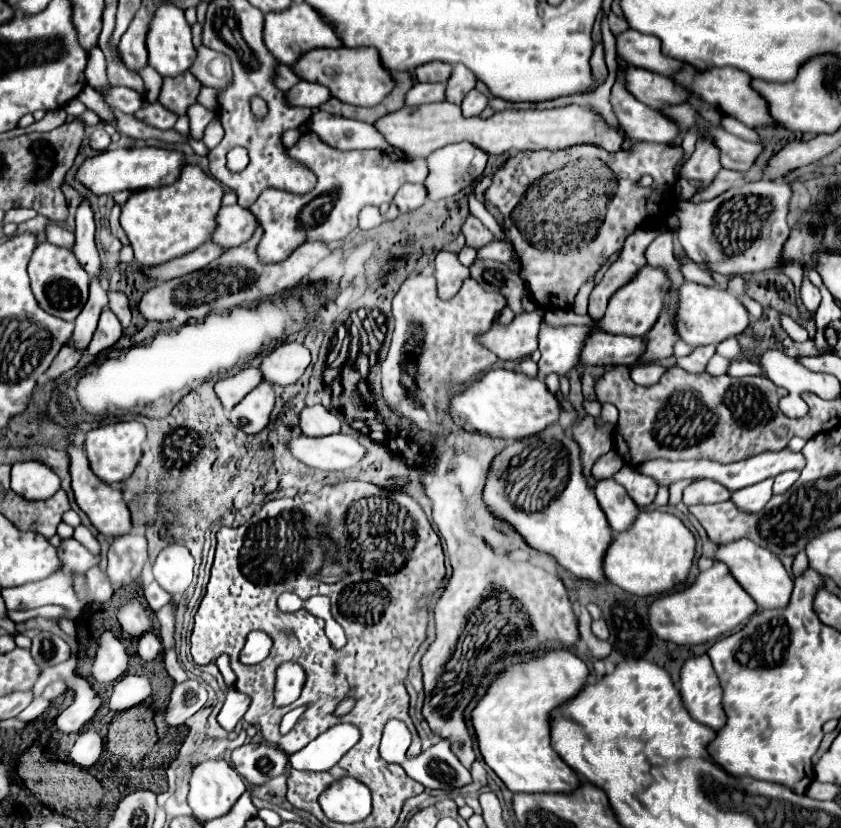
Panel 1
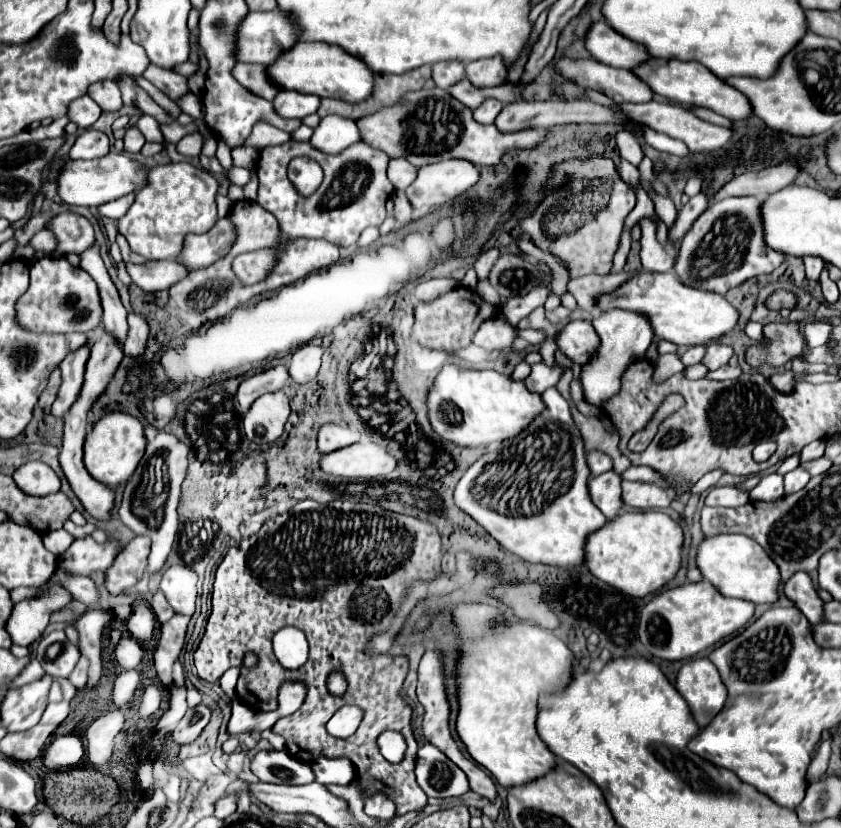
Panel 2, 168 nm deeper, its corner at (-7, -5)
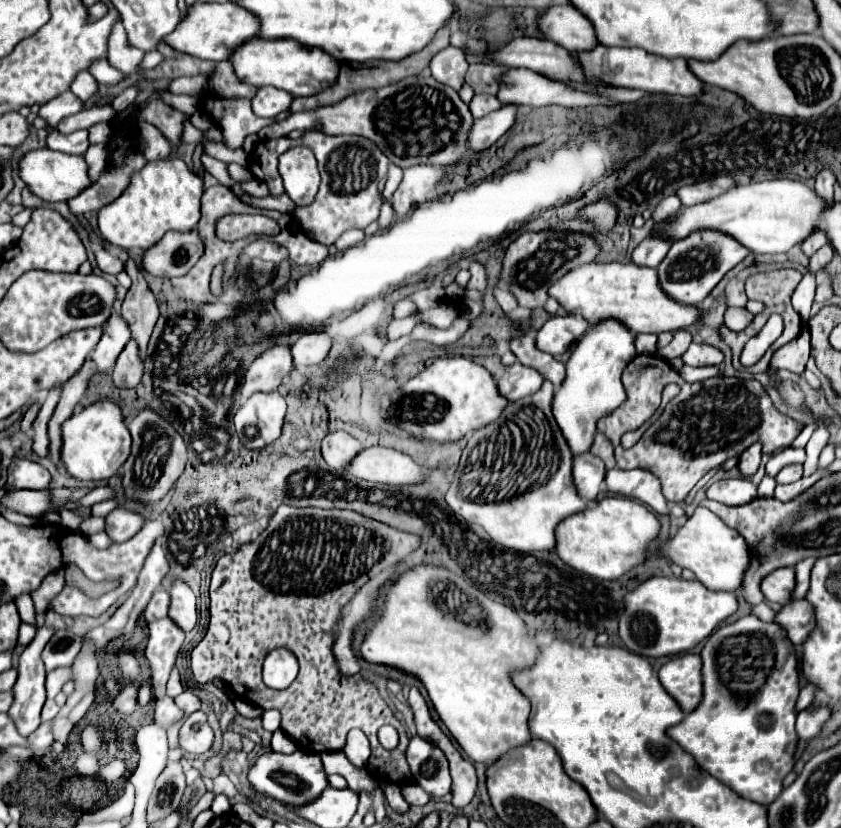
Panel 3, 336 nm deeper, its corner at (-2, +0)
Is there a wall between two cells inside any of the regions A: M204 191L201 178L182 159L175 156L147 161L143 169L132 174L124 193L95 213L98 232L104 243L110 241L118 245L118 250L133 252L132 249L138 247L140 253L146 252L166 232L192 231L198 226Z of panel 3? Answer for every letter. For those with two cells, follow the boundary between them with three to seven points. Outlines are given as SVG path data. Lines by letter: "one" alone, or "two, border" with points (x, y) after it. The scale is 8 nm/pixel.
A: one

